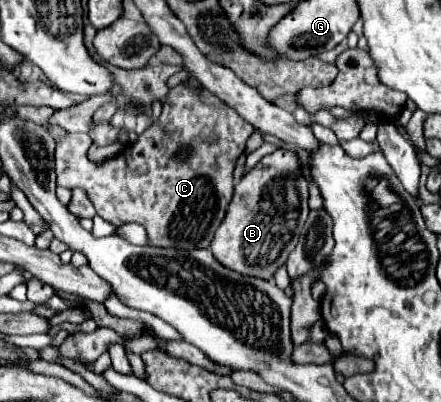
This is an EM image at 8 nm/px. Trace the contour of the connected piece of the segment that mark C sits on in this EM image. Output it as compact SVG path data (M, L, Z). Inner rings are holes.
M189 77L187 83L181 83L169 91L159 119L145 129L135 143L125 145L119 157L111 157L101 163L89 161L87 151L92 139L86 133L69 133L59 139L55 149L57 187L85 189L97 209L97 215L113 225L121 225L125 221L141 223L147 229L147 239L153 247L175 247L187 251L203 249L211 245L213 235L227 213L233 197L233 171L239 155L245 151L245 141L253 131L253 125L249 125L235 109L223 103L217 95L209 93L201 83L197 83L197 79ZM183 145L189 145L193 155L187 161L177 161L175 153Z

